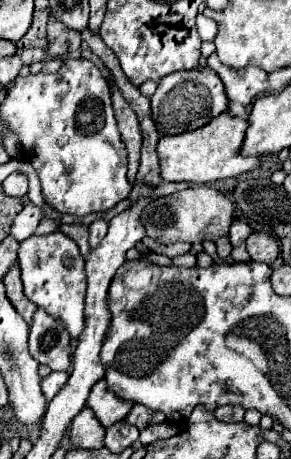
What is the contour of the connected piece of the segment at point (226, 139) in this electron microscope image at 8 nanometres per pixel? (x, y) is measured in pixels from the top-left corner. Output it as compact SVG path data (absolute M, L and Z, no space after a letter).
M228 112L220 114L218 118L212 118L206 126L184 132L176 136L162 136L158 142L158 158L160 158L160 174L166 182L190 182L190 184L206 184L216 180L226 180L240 176L244 172L250 172L260 166L260 156L242 156L240 148L246 136L248 122L236 116L230 116Z

